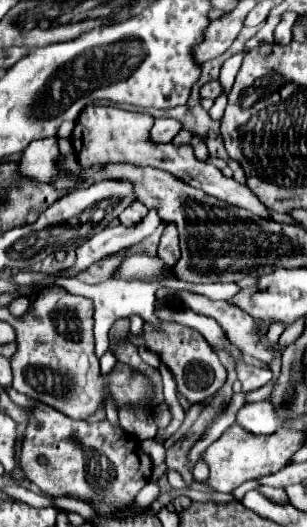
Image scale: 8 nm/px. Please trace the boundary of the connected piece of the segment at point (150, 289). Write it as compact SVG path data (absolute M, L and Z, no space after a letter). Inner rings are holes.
M56 278L56 286L62 286L68 292L82 294L92 298L94 302L94 338L96 338L96 358L102 358L108 350L108 330L118 318L128 318L130 314L142 316L146 322L152 322L154 326L160 326L160 320L154 318L154 302L156 302L156 290L158 286L154 282L136 282L136 280L102 280L98 284L84 284L76 278Z

